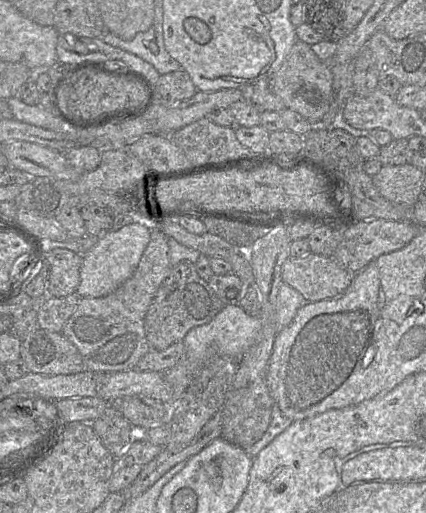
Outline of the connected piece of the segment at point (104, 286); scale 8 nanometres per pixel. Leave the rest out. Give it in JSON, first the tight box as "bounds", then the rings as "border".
{"bounds":[75,223,150,298],"border":[[[138,223],[107,231],[98,237],[96,244],[82,255],[80,283],[75,294],[79,298],[99,298],[114,292],[133,275],[149,240],[150,229]]]}

